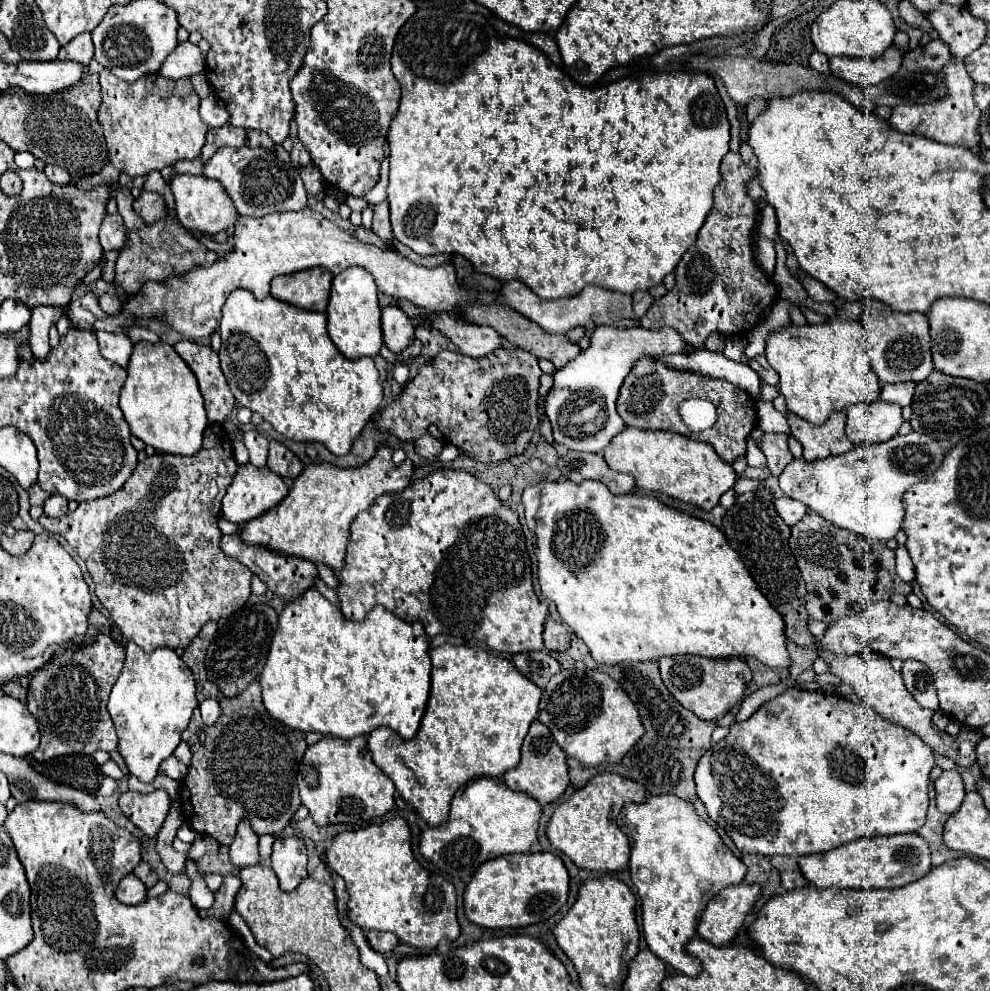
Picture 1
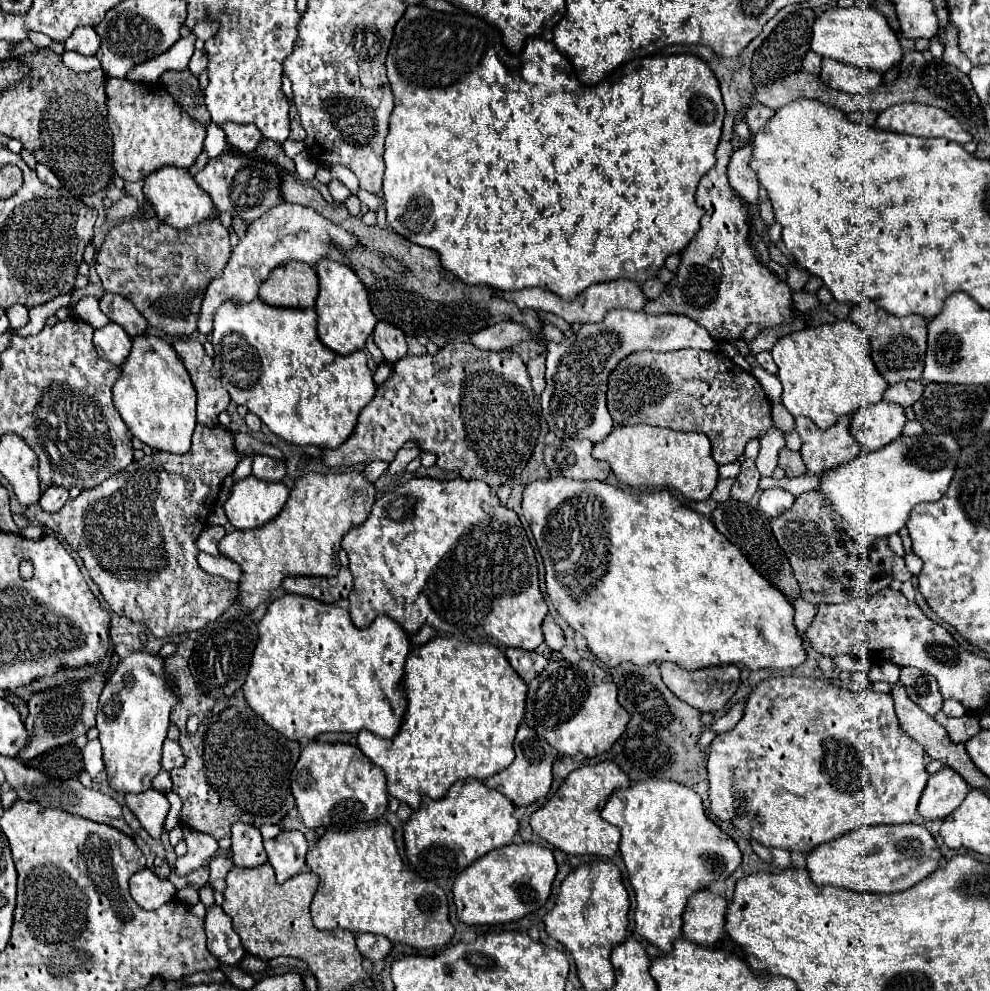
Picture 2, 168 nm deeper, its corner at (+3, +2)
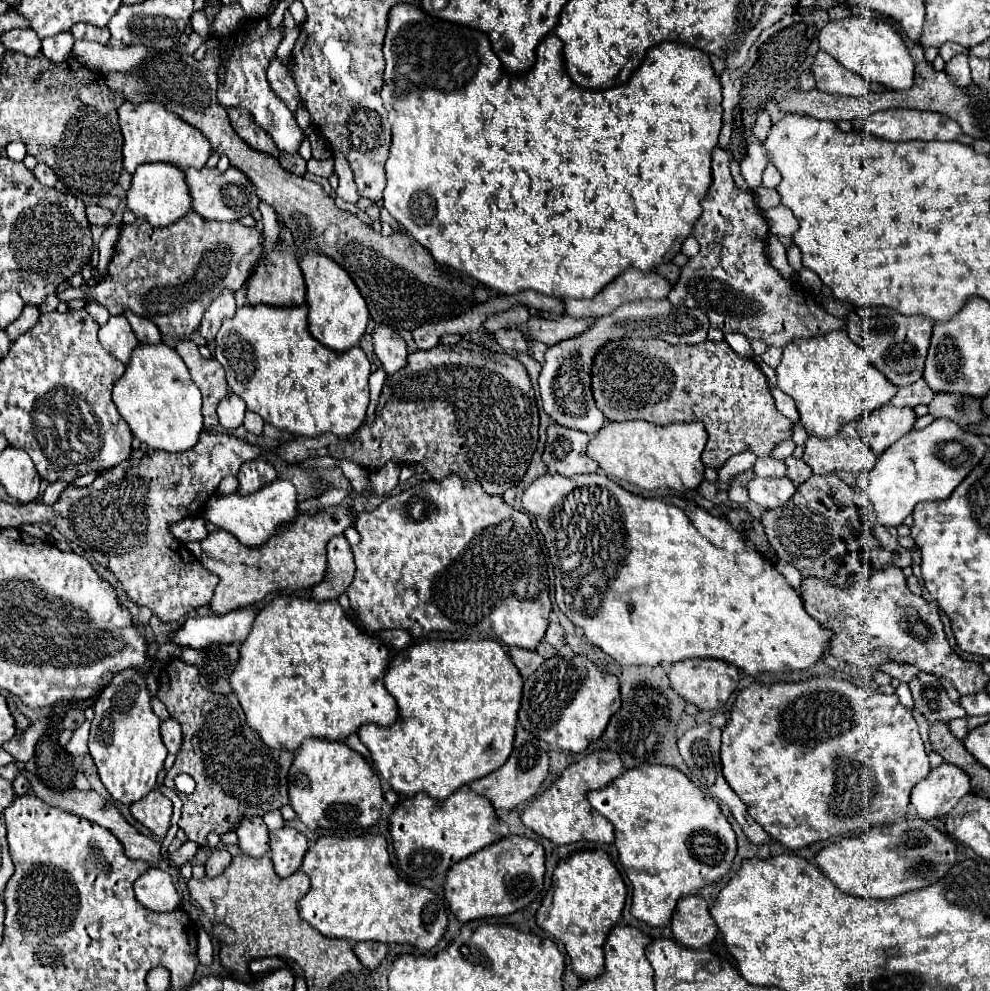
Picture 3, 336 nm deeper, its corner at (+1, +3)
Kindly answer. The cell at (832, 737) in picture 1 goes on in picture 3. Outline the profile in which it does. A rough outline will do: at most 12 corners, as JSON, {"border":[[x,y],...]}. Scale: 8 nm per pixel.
{"border":[[844,679],[752,683],[722,773],[788,849],[902,821],[912,711]]}

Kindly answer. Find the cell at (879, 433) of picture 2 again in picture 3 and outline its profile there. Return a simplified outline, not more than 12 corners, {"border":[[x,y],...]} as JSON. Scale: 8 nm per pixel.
{"border":[[882,405],[858,421],[858,433],[882,455],[910,433],[912,409]]}

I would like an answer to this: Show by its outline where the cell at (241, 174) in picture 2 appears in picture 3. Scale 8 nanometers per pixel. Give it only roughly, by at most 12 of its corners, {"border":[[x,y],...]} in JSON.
{"border":[[232,165],[224,173],[188,169],[194,211],[238,221],[256,211],[252,181]]}

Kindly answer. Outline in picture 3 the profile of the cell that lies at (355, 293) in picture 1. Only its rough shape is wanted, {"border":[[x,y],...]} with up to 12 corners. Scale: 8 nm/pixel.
{"border":[[330,257],[300,259],[308,327],[332,351],[356,347],[370,313]]}

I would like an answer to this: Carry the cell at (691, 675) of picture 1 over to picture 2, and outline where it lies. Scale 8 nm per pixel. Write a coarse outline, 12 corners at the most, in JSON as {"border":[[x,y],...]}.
{"border":[[662,662],[664,684],[700,712],[718,712],[740,684],[734,664],[682,670]]}

